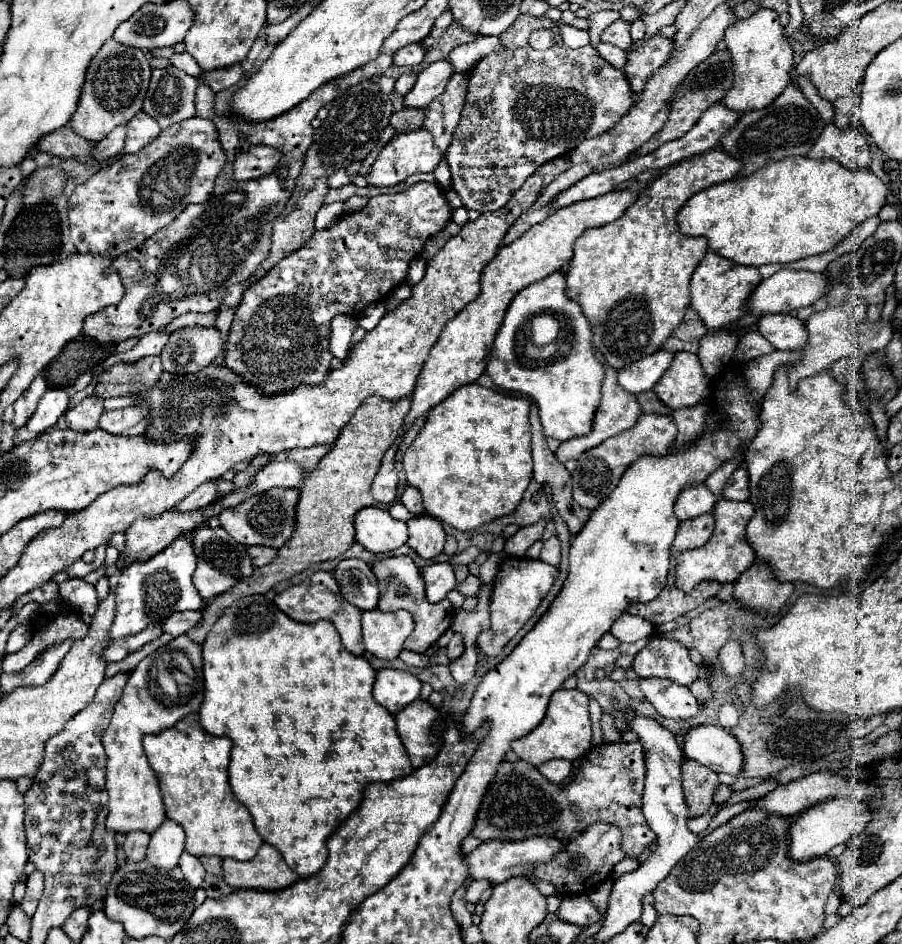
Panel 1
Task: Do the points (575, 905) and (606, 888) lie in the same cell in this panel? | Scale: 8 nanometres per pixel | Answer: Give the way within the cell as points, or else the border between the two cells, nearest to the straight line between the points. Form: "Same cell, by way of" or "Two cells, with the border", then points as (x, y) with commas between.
Two cells, with the border (587, 894), (588, 898), (599, 909), (601, 909), (601, 911), (606, 910)

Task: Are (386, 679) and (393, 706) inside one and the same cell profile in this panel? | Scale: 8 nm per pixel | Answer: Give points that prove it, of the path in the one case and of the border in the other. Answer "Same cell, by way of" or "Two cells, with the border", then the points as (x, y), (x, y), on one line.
Same cell, by way of (390, 693)

